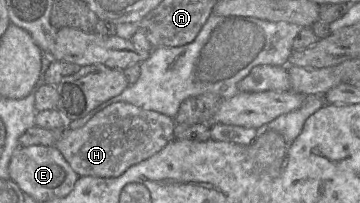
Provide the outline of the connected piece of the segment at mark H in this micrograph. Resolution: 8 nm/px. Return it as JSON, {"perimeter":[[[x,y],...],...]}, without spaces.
{"perimeter":[[[115,102],[95,114],[83,127],[79,129],[64,128],[55,147],[80,177],[118,177],[131,166],[161,151],[174,138],[175,125],[174,118],[162,113],[142,109],[127,102]]]}

